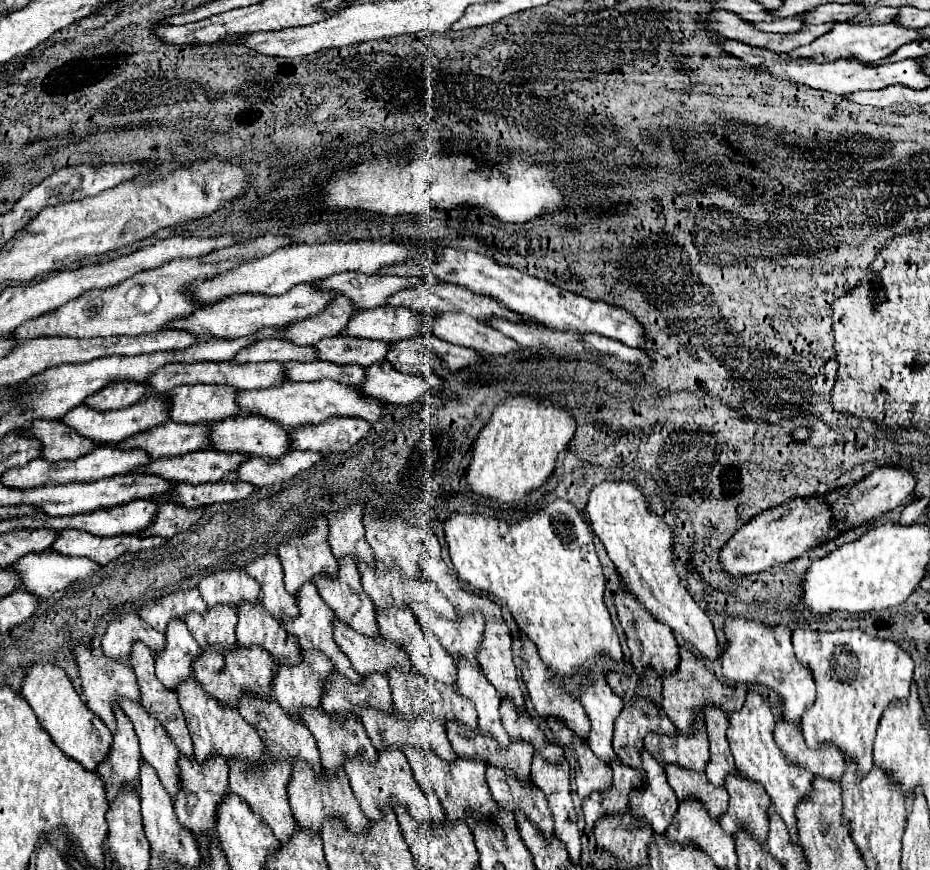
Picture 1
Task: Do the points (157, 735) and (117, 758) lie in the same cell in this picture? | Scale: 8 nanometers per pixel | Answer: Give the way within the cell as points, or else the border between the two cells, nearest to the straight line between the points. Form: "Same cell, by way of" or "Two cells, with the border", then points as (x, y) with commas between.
Two cells, with the border (118, 705), (123, 709), (123, 712), (129, 717), (130, 723), (133, 723), (134, 731), (138, 738), (139, 750), (141, 751), (142, 759)

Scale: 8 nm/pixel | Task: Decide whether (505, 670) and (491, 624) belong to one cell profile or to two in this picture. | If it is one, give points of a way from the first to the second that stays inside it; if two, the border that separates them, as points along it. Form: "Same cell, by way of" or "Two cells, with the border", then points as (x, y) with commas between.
Same cell, by way of (502, 661), (491, 637)

